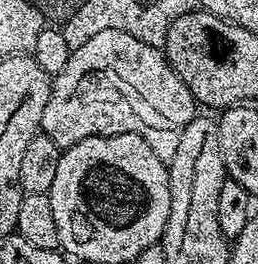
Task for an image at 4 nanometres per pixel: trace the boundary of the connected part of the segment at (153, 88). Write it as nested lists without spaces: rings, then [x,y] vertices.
[[[105,28],[72,50],[65,69],[54,76],[49,101],[43,110],[41,129],[60,149],[72,147],[77,141],[93,135],[120,135],[134,131],[143,136],[143,140],[151,146],[153,153],[157,153],[157,157],[161,157],[163,163],[169,165],[173,161],[173,153],[177,153],[177,141],[181,141],[185,125],[189,125],[196,114],[195,96],[172,69],[160,48],[151,47],[125,31]]]

